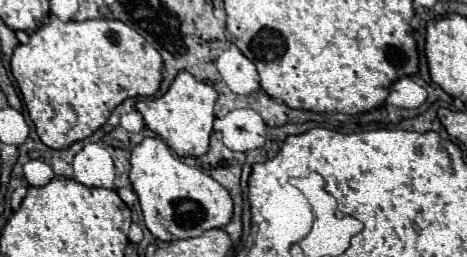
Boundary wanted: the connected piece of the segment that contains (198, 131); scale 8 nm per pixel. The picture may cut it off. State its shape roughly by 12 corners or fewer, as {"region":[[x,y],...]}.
{"region":[[179,71],[141,99],[145,125],[179,157],[205,155],[217,91]]}

